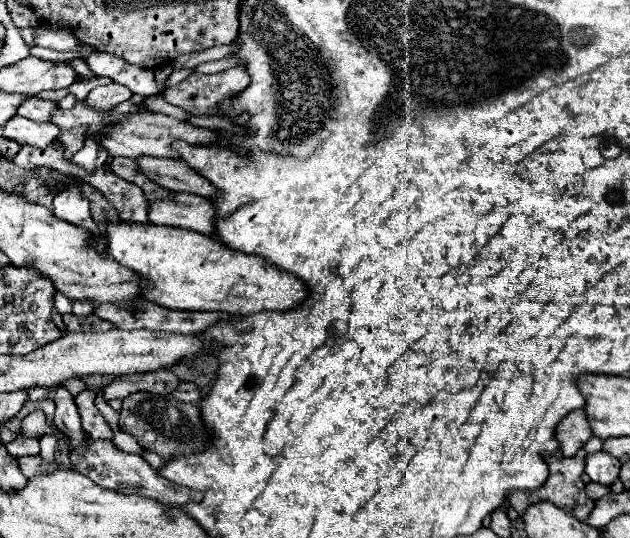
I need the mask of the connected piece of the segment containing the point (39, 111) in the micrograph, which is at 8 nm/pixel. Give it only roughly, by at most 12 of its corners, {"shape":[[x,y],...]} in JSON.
{"shape":[[30,96],[18,114],[36,122],[48,122],[56,102]]}

